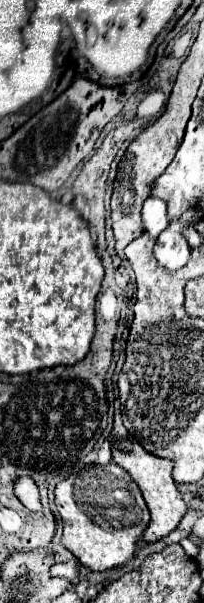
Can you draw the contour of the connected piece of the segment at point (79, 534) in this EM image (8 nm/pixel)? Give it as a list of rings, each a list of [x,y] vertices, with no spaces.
[[[117,463],[87,467],[57,483],[55,505],[63,519],[63,545],[91,571],[107,571],[127,563],[149,525],[149,509],[137,483]]]

